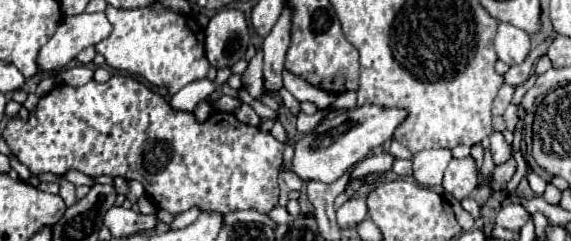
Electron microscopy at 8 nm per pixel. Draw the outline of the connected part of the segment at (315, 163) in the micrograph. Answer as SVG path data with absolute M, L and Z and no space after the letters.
M364 105L346 111L334 111L326 115L312 133L306 133L294 145L294 161L292 169L302 181L322 181L332 183L348 173L356 163L366 159L372 149L384 145L384 141L394 137L394 131L406 121L408 111L400 107L378 107L378 105Z

